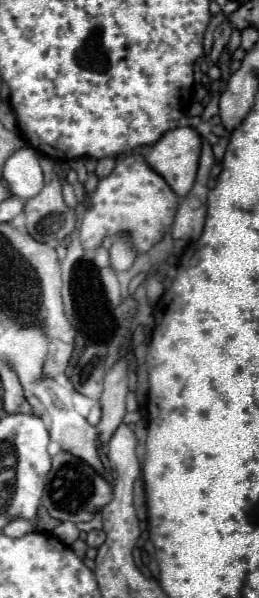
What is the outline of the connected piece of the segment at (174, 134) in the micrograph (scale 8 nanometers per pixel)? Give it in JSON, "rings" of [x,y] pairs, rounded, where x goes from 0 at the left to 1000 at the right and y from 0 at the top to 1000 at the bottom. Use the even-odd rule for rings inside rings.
{"rings":[[[710,209],[633,222],[587,242],[587,253],[564,269],[602,289],[641,299],[641,306],[672,316],[680,326],[710,329],[749,309],[772,249],[772,222],[749,212]]]}

